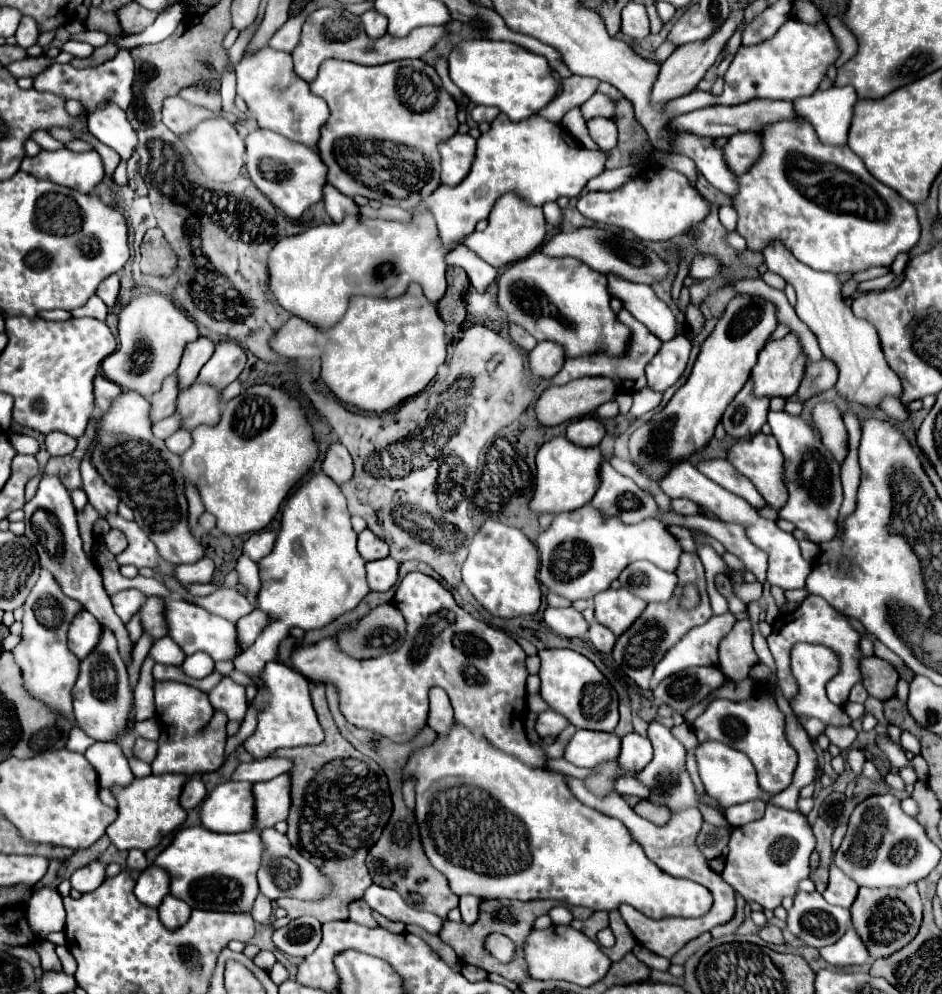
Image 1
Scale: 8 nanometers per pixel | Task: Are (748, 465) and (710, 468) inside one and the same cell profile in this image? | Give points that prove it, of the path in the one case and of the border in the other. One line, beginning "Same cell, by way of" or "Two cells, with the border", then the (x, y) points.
Two cells, with the border (728, 459), (734, 465), (734, 468), (740, 471), (740, 474), (751, 480), (756, 490), (760, 491), (761, 497), (766, 501)

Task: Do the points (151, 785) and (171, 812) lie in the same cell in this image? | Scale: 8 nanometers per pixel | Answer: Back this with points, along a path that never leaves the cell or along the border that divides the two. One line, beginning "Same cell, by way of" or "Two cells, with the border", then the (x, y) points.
Same cell, by way of (159, 819)

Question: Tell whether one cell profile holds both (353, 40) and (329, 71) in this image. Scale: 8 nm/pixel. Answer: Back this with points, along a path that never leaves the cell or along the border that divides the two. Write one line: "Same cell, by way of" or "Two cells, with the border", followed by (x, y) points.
Two cells, with the border (309, 83), (316, 79), (322, 62), (332, 58), (364, 66), (377, 66), (408, 58), (422, 58)

